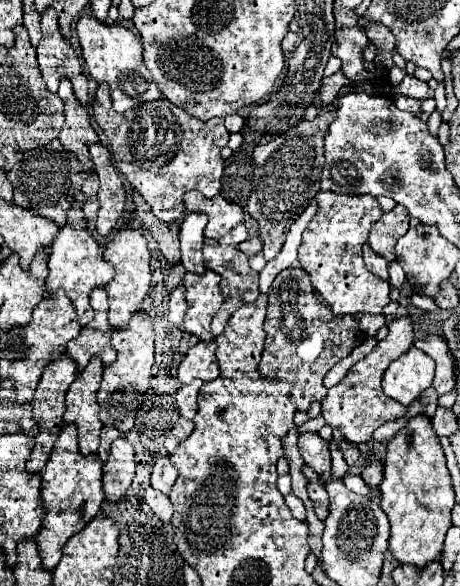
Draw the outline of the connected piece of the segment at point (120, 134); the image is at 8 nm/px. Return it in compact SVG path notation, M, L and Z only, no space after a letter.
M106 84L98 86L92 108L98 126L112 146L114 164L150 204L156 218L168 224L184 220L186 210L182 196L188 190L200 190L202 194L207 194L207 198L220 194L224 170L220 150L230 138L222 118L212 118L208 122L198 120L166 98L146 102L138 112L134 108L130 112L118 114L112 108L112 98Z

